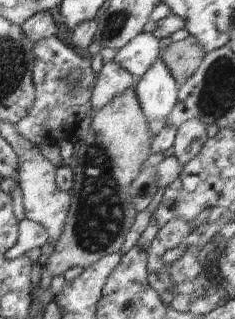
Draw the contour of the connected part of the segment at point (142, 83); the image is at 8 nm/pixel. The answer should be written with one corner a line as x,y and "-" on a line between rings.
156,58
150,68
136,78
134,92
154,138
166,126
168,114
178,102
178,82
172,78
166,64

